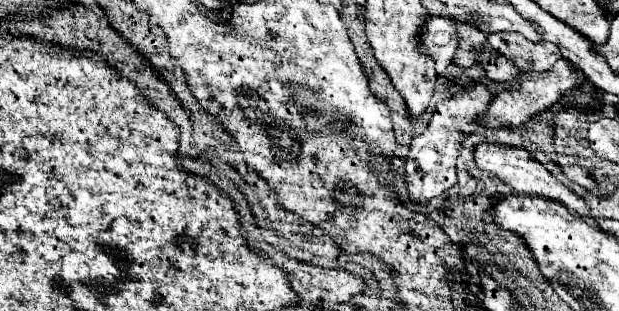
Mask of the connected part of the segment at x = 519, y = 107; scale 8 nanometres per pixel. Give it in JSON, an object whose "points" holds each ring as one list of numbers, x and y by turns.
{"points":[[560,59,550,71,526,73,526,75,520,77,520,89,500,89,494,95,490,107,484,115,484,125,486,125,486,129,502,129,502,127,514,129,514,127,520,127,534,113,540,113,540,111,548,109,552,103,556,103,564,91,572,89,582,79,584,79,582,71,576,71,576,67,568,59]]}

